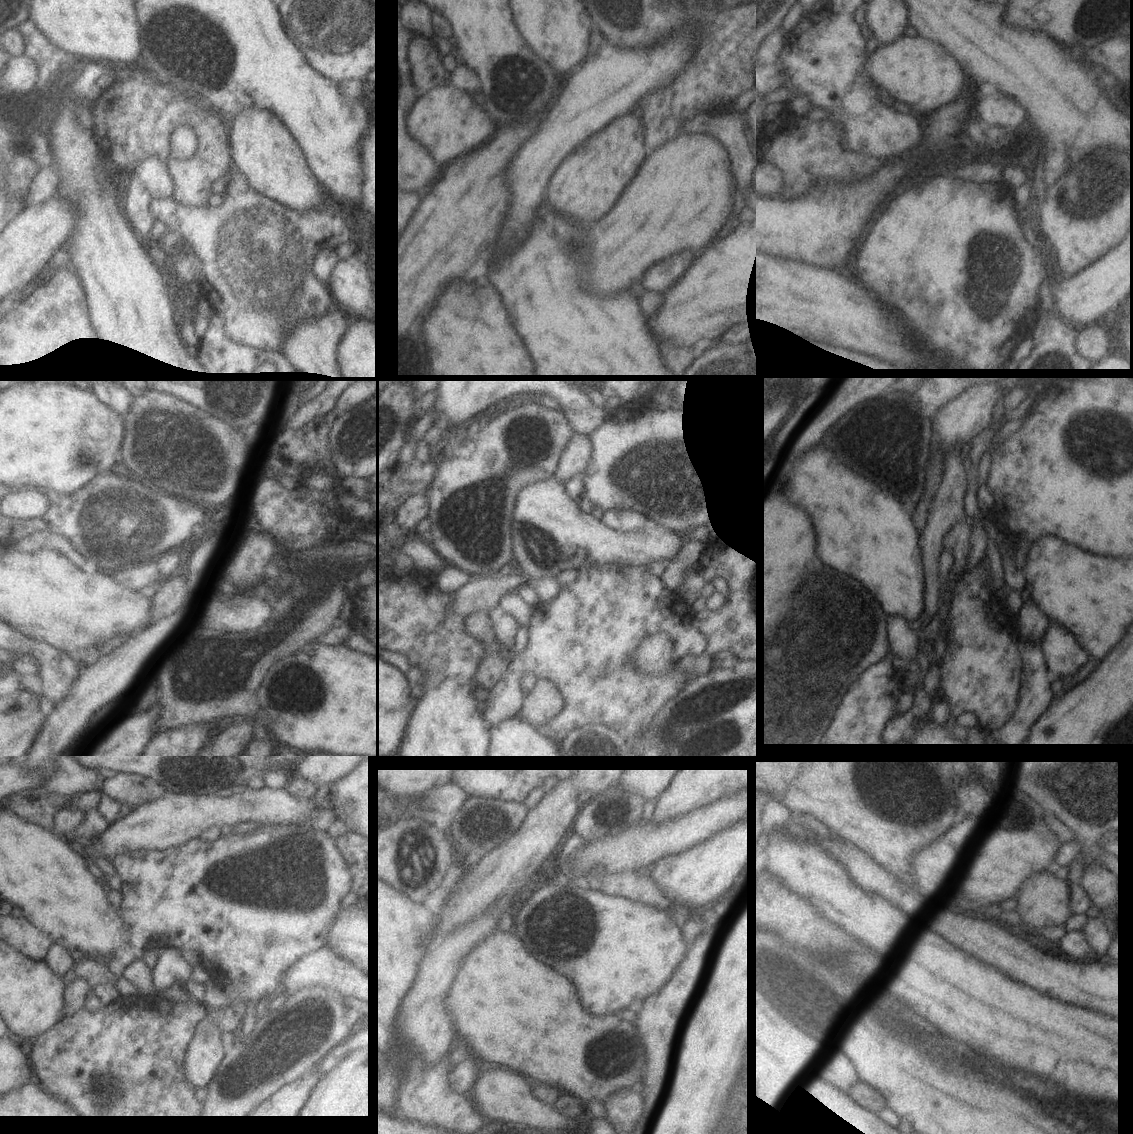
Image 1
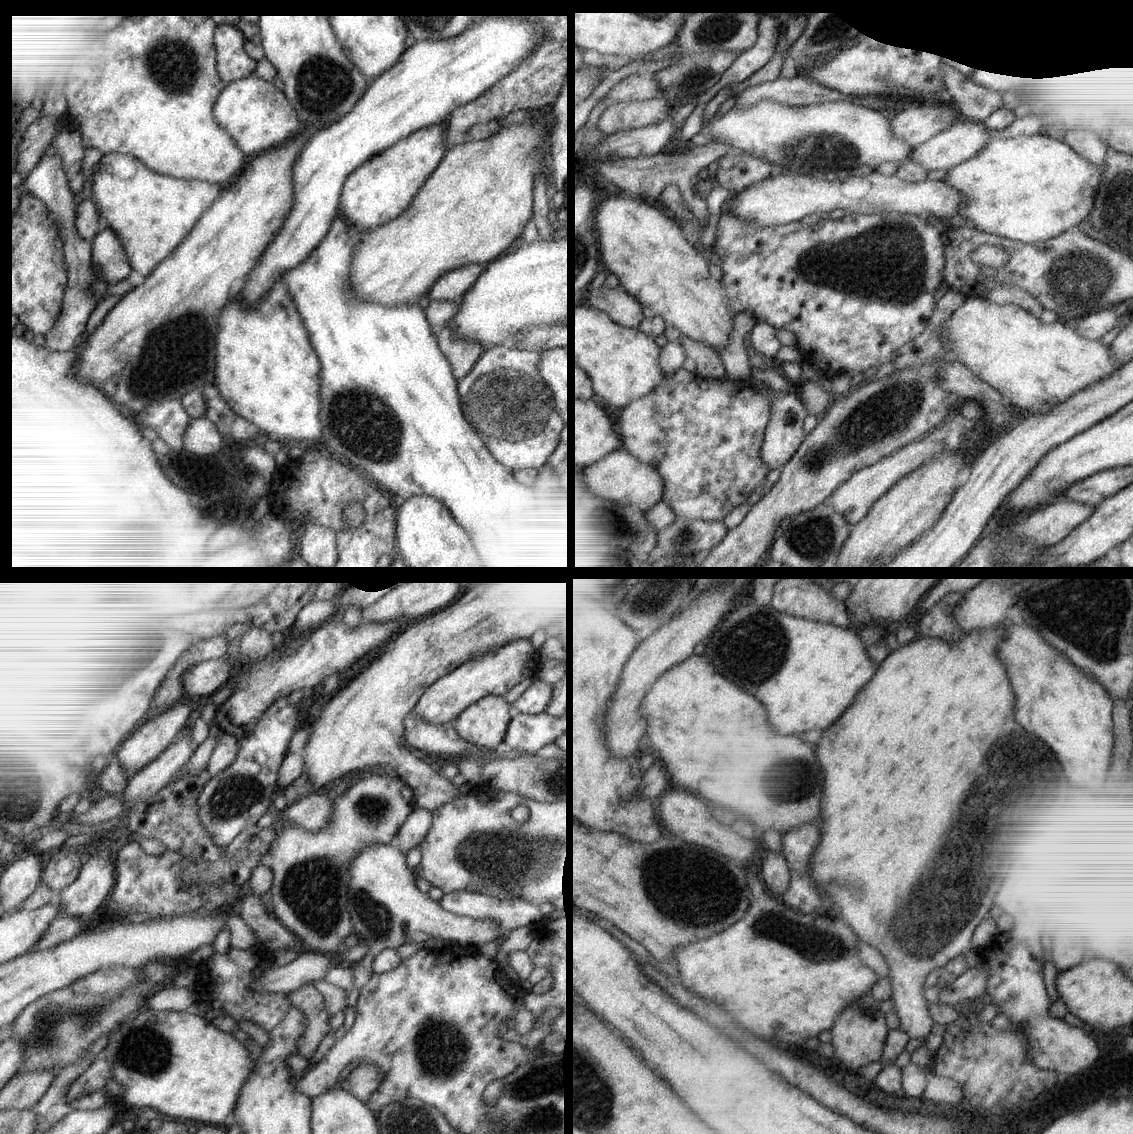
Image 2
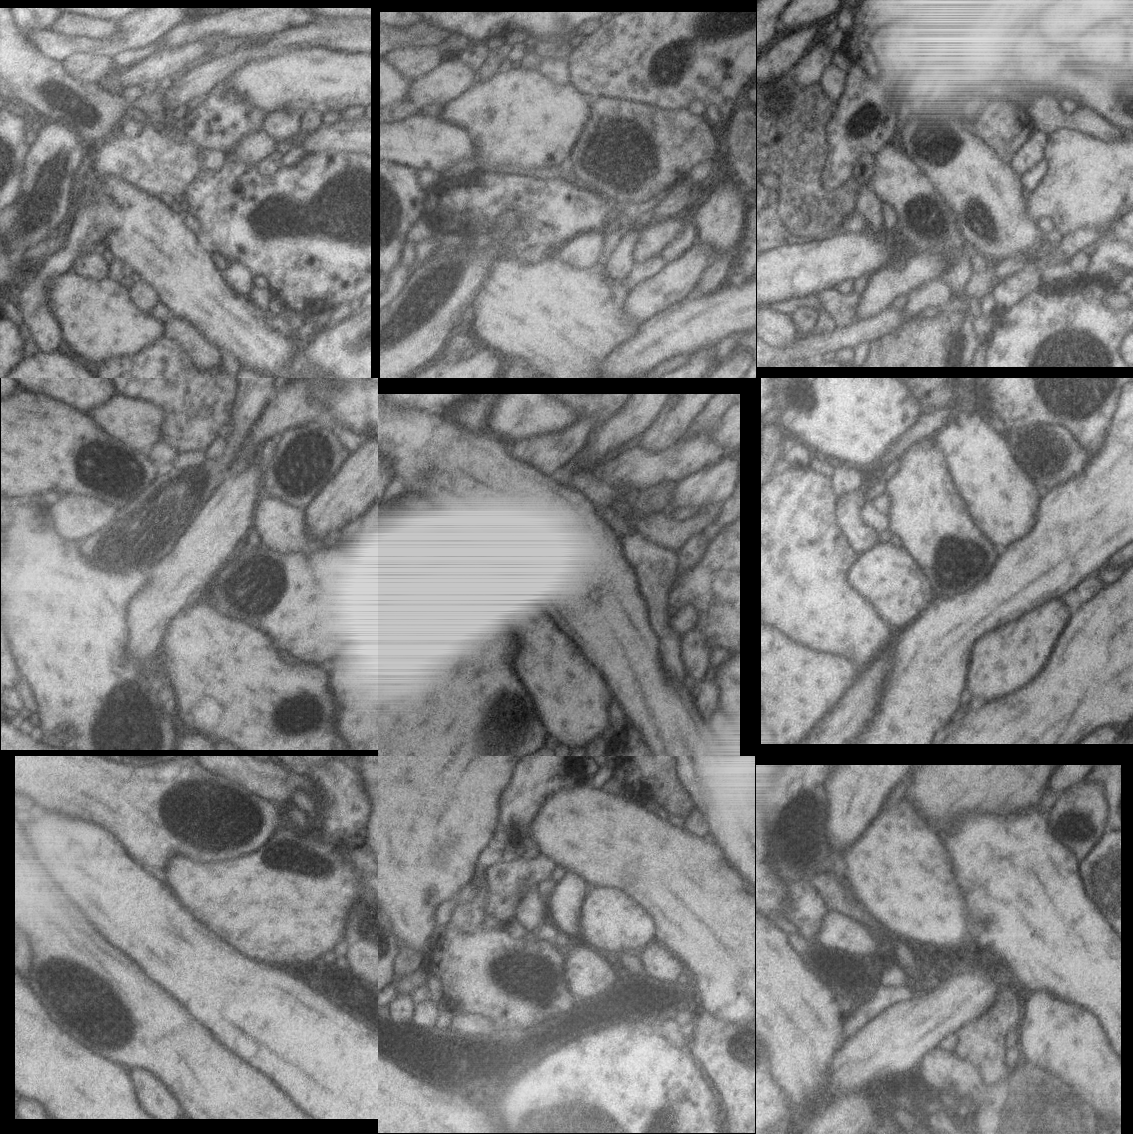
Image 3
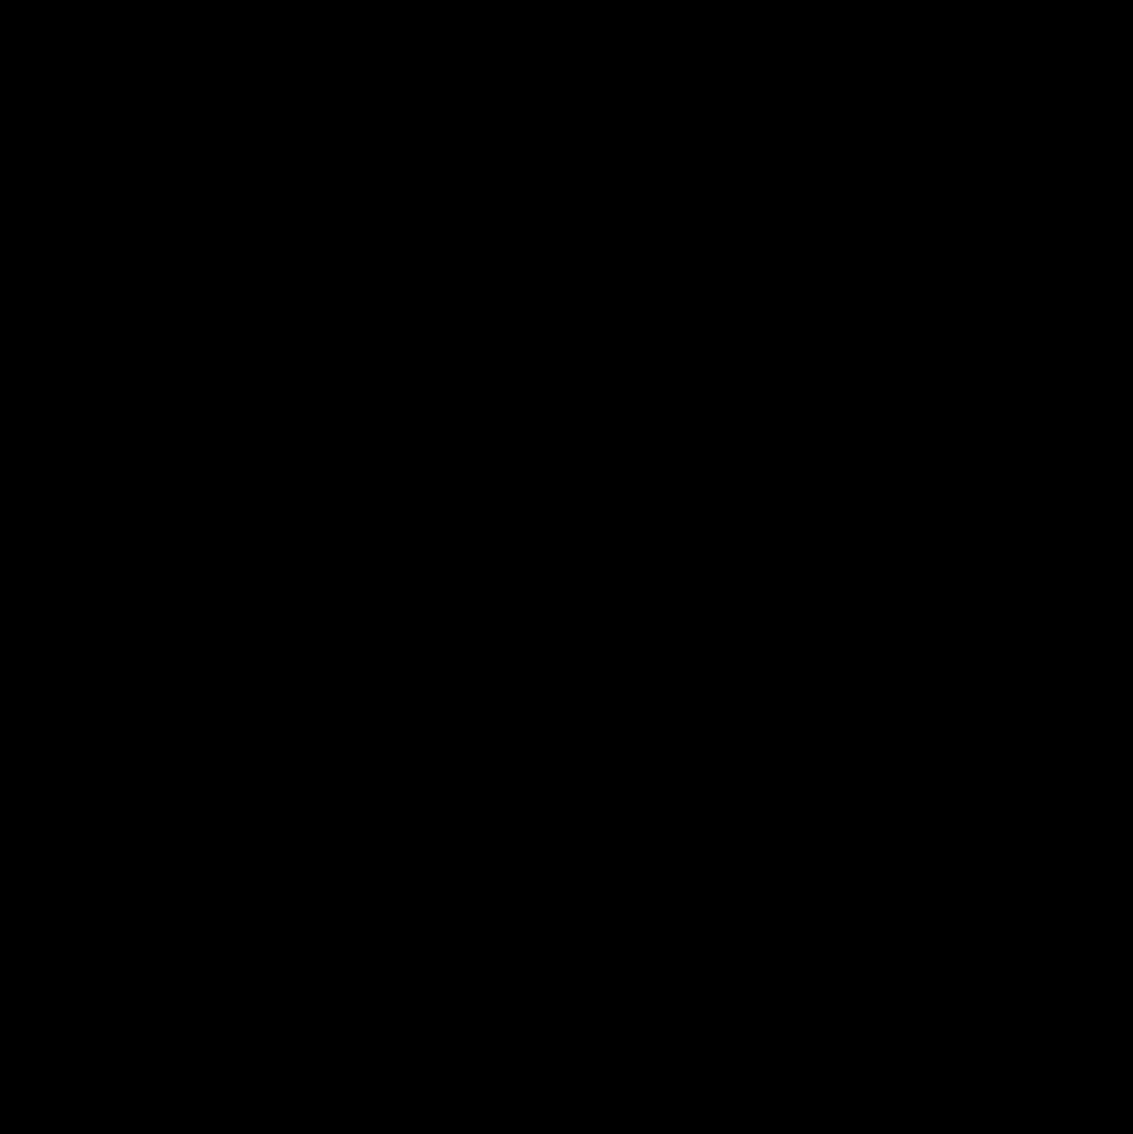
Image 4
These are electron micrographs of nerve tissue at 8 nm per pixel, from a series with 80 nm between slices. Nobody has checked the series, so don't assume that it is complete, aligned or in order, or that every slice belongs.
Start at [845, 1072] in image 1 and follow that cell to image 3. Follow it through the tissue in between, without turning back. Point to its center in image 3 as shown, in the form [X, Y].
[155, 1098]

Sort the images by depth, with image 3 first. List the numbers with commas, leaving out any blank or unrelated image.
3, 2, 1

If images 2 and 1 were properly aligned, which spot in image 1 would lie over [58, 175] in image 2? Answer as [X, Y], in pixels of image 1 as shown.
[1001, 564]

